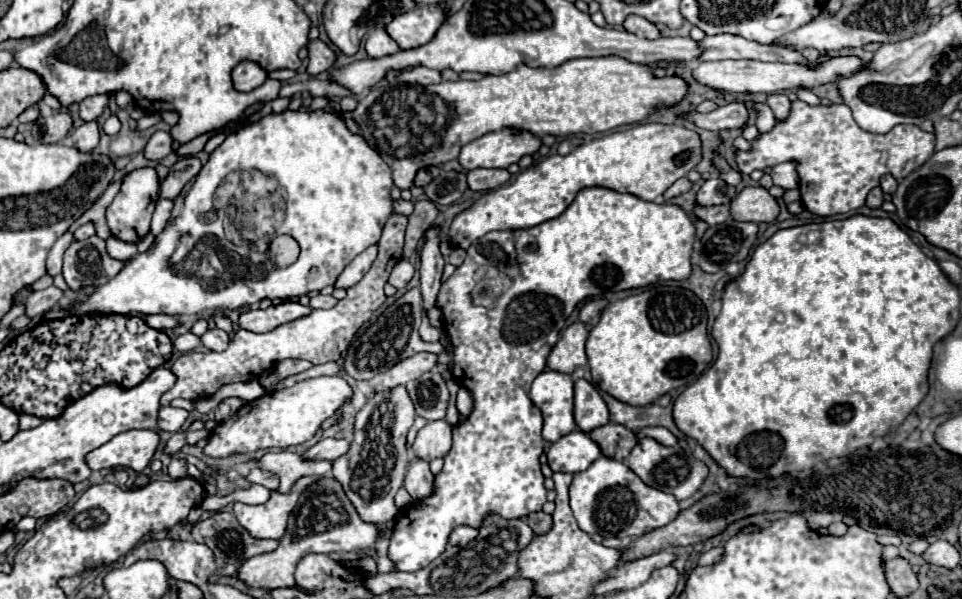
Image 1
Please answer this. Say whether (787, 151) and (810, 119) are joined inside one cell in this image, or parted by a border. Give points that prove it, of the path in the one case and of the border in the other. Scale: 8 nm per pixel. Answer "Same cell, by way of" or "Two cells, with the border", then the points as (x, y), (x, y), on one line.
Same cell, by way of (809, 142)

